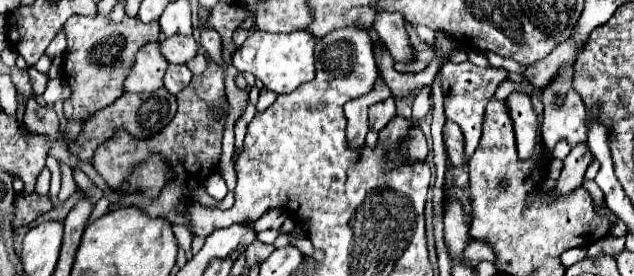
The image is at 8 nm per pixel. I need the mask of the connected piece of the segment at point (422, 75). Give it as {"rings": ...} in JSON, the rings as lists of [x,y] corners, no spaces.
{"rings":[[[375,52],[375,60],[379,60],[379,68],[383,72],[385,84],[389,86],[389,90],[395,98],[407,98],[413,90],[419,90],[425,84],[431,84],[439,70],[439,64],[447,58],[449,58],[449,54],[445,54],[443,58],[435,56],[433,62],[423,72],[397,72],[393,68],[393,60],[389,58],[389,52]]]}

